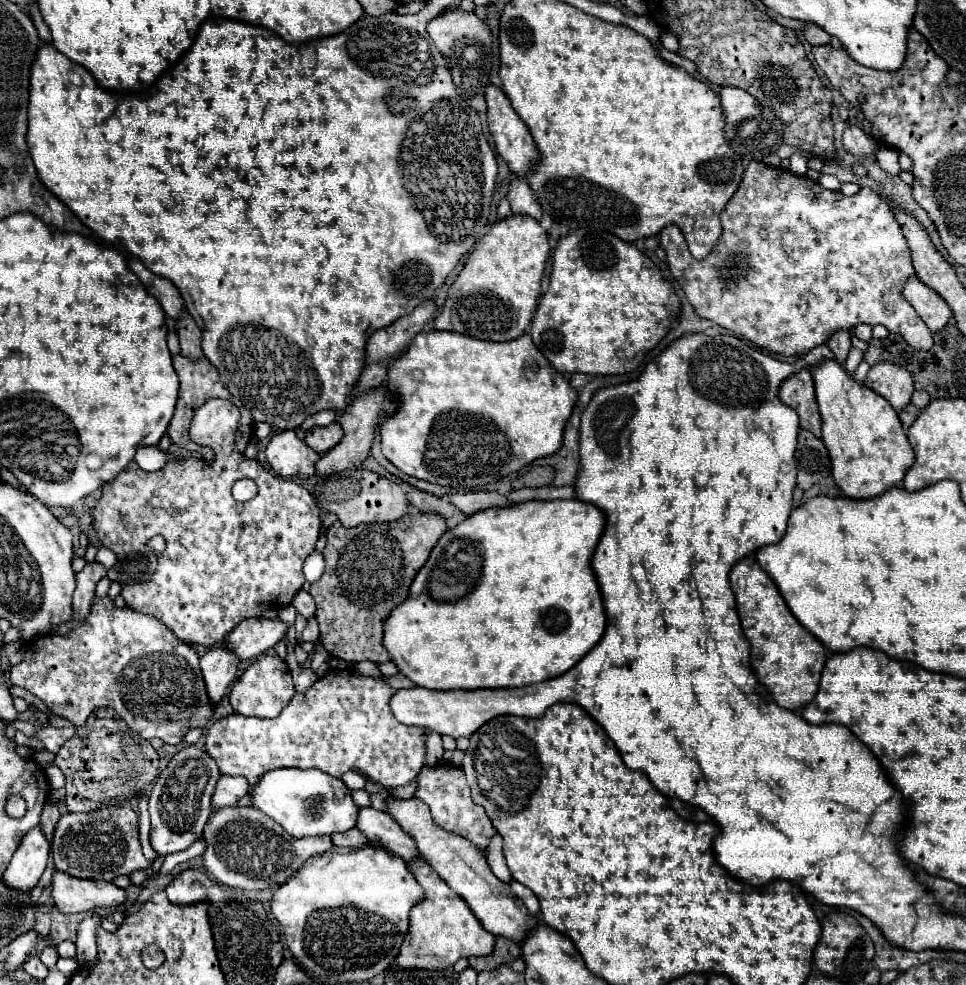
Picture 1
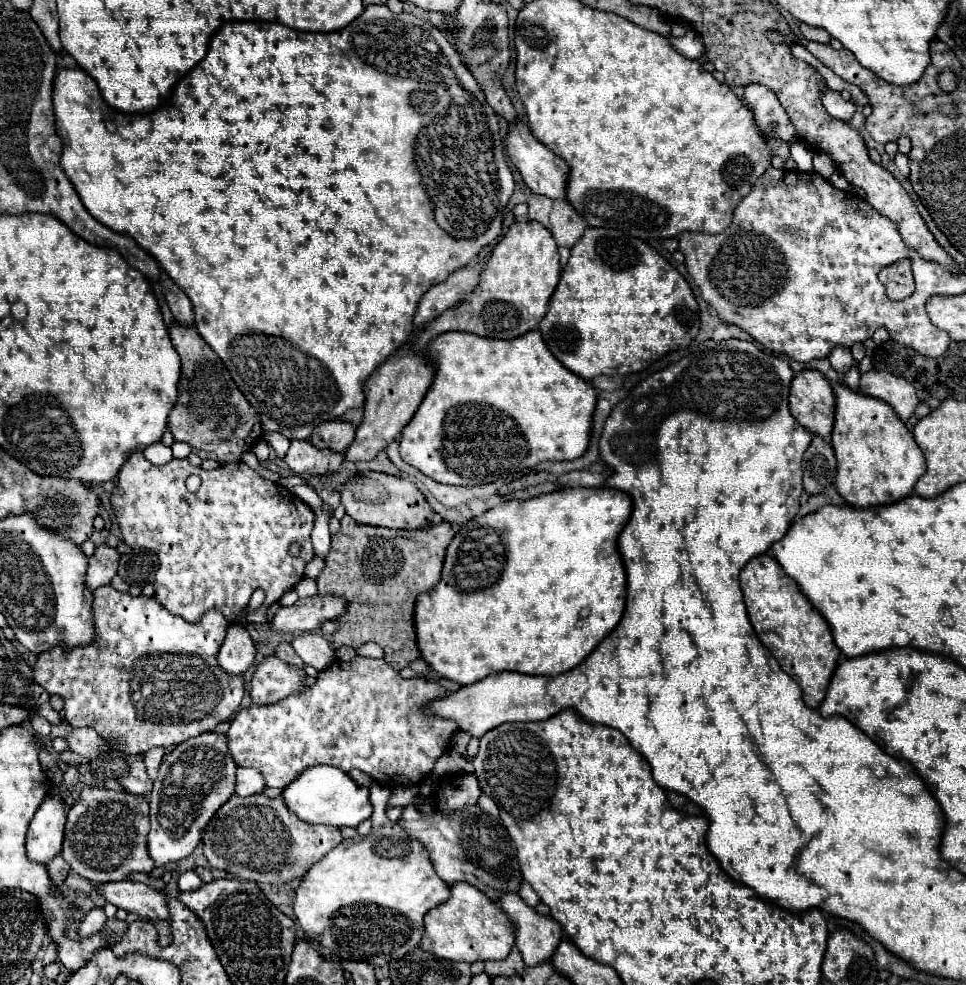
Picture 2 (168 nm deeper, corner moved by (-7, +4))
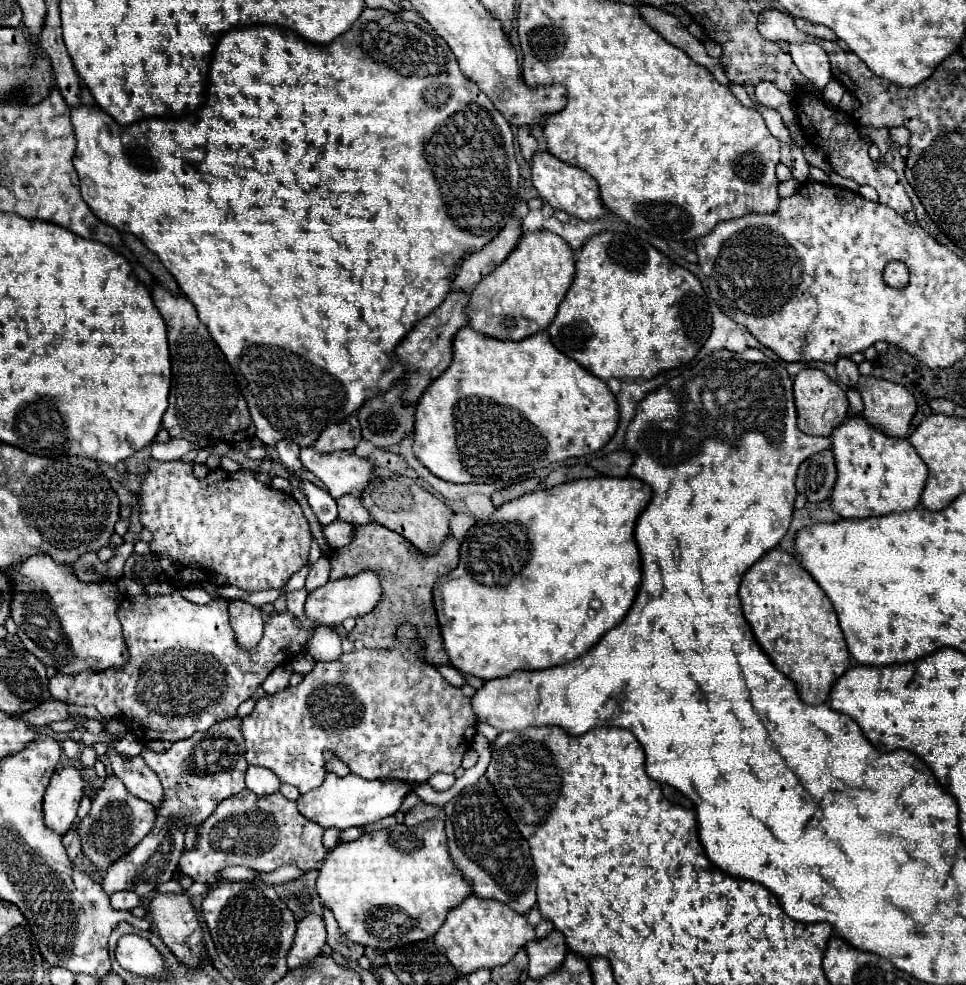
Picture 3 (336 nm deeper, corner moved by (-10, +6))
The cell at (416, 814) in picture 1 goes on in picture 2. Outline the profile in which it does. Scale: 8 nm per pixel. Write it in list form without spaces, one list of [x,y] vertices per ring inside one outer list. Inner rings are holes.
[[[505,893],[499,901],[505,913],[517,927],[517,947],[523,955],[525,965],[533,967],[545,961],[551,961],[557,945],[563,939],[561,925],[551,919],[535,913],[519,895]]]

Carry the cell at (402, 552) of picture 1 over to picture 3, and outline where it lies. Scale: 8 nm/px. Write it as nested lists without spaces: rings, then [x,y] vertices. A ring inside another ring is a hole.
[[[366,523],[366,525],[356,525],[354,527],[354,537],[352,541],[342,547],[334,549],[330,553],[330,579],[336,581],[343,577],[354,577],[360,571],[372,569],[380,575],[380,587],[382,587],[382,597],[380,603],[374,607],[374,611],[356,617],[356,627],[348,633],[348,641],[362,641],[364,647],[370,649],[388,649],[398,643],[398,629],[404,623],[410,623],[418,631],[418,639],[412,643],[414,653],[418,653],[426,663],[430,665],[448,665],[448,657],[444,653],[442,641],[440,641],[440,627],[436,621],[436,611],[432,605],[432,585],[436,579],[448,571],[452,571],[458,565],[458,541],[450,535],[442,541],[438,553],[426,555],[420,553],[414,545],[410,545],[408,539],[402,535],[378,525],[378,523]]]

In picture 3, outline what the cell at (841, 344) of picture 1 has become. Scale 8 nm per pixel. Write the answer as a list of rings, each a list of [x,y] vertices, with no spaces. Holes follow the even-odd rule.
[[[840,357],[836,361],[836,373],[838,373],[838,381],[842,381],[844,385],[850,385],[850,387],[854,387],[860,379],[858,365],[850,357]]]

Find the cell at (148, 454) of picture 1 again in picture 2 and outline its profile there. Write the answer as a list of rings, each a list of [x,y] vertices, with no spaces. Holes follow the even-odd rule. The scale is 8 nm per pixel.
[[[153,443],[153,445],[145,447],[143,453],[145,453],[145,457],[147,457],[153,465],[165,465],[165,463],[169,463],[169,461],[173,459],[171,447],[167,447],[167,445],[163,445],[163,443]]]

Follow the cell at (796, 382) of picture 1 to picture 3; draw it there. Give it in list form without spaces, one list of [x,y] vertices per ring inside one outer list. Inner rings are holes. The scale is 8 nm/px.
[[[804,369],[794,377],[794,399],[798,409],[798,427],[808,435],[830,437],[834,425],[844,421],[850,409],[848,399],[842,395],[840,387],[830,377],[824,377],[820,369]]]

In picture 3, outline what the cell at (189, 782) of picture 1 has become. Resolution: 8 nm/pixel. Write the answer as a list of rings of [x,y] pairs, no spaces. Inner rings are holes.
[[[238,717],[224,719],[204,733],[196,733],[184,741],[178,741],[164,753],[154,753],[152,749],[144,747],[140,755],[160,777],[164,787],[164,803],[160,809],[156,809],[158,815],[152,831],[132,849],[132,853],[110,865],[102,881],[106,895],[116,891],[134,891],[144,897],[156,891],[156,885],[170,881],[178,871],[178,859],[184,851],[184,835],[188,825],[202,825],[202,821],[212,815],[220,801],[246,787],[244,773],[248,763],[244,759],[244,739],[240,737]]]

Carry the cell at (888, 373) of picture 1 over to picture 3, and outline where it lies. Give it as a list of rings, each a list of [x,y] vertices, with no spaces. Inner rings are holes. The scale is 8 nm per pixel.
[[[862,375],[856,389],[864,399],[862,415],[866,415],[872,425],[888,435],[908,435],[910,419],[916,411],[916,399],[904,385]]]

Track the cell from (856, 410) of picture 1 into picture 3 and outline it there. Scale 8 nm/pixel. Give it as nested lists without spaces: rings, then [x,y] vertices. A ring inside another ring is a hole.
[[[850,413],[830,435],[838,479],[832,491],[832,507],[844,519],[874,517],[908,511],[918,505],[928,467],[908,439],[888,437],[870,425],[864,415]]]

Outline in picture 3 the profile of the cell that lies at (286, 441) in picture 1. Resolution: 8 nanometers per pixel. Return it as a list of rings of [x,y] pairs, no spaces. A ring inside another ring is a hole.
[[[302,447],[300,461],[328,487],[334,499],[346,493],[360,495],[366,489],[374,469],[370,461],[358,457],[354,451],[320,453],[314,447]]]

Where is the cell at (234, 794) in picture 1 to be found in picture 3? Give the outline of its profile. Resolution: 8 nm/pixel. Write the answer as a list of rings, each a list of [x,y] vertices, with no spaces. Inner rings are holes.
[[[252,765],[246,771],[246,787],[250,791],[254,791],[256,795],[270,795],[270,793],[278,791],[280,781],[278,781],[278,777],[270,769]]]

